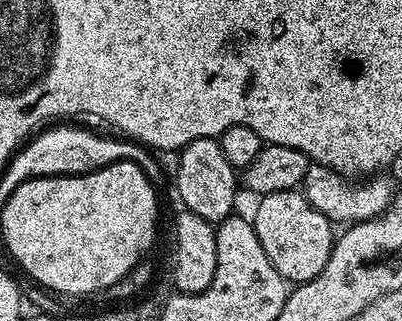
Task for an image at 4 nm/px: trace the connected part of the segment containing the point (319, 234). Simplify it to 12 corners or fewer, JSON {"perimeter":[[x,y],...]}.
{"perimeter":[[301,190],[251,213],[271,266],[293,286],[329,261],[334,225]]}

